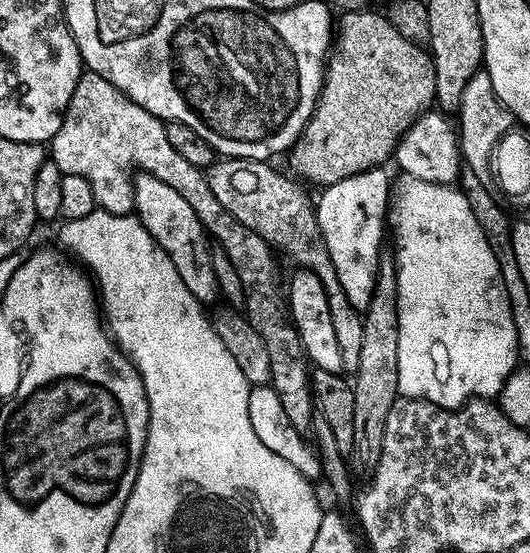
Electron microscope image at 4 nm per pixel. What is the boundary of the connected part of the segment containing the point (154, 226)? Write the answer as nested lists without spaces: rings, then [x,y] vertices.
[[[135,173],[132,178],[134,184],[134,209],[142,227],[156,240],[156,244],[172,260],[180,280],[188,287],[188,292],[196,296],[196,300],[203,304],[218,302],[216,272],[213,271],[212,246],[201,220],[192,212],[192,204],[176,192],[176,188],[168,188],[164,180],[156,180],[151,174]]]

